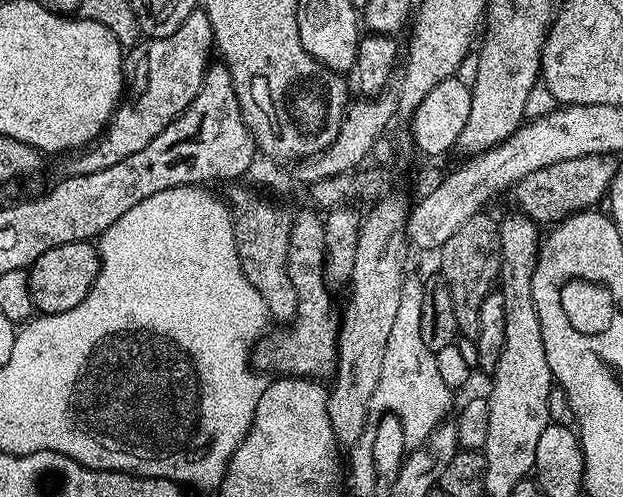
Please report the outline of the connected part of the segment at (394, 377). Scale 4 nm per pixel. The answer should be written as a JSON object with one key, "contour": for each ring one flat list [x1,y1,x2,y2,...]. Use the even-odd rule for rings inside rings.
{"contour":[[413,277,406,278,405,284,401,286,401,304,398,311,395,312,395,325,391,325,391,337,387,337,387,353,383,353,383,373,379,377,379,385,375,389,375,397,371,397,369,406,370,416,382,417,388,414,394,415,403,425,406,444,422,445,428,440,428,437,441,423,446,422,449,410,452,412,453,399,455,393,443,381,443,376,439,373,439,368,435,366,435,354,423,345,421,336,421,317,420,314,413,313,409,315,409,307,419,309,423,305,423,297,426,288,421,287,421,283]]}

